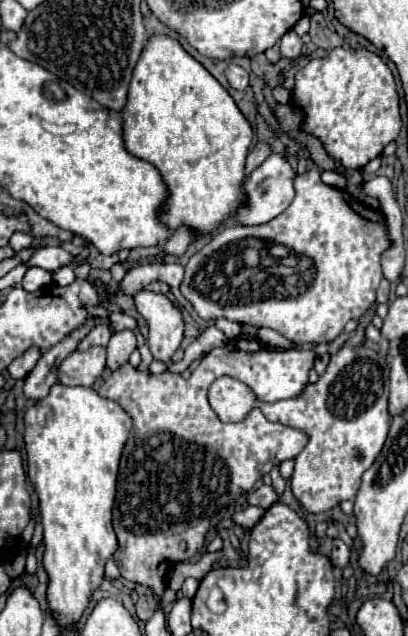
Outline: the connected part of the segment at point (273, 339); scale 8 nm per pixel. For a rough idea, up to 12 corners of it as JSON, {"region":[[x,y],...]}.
{"region":[[260,328],[258,338],[266,348],[284,350],[292,344],[270,328]]}

